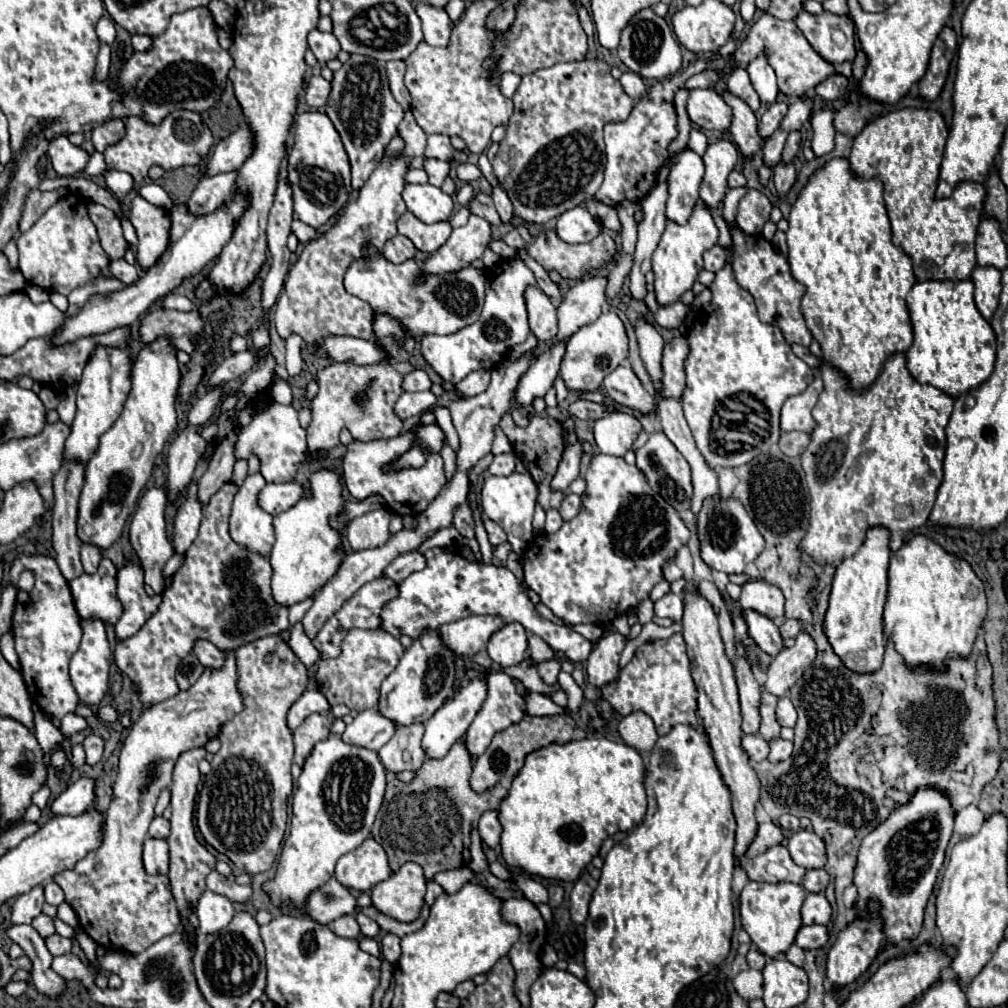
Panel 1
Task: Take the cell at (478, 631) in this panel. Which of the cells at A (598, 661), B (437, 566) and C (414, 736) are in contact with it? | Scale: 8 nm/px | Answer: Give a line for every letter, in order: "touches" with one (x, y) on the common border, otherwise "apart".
A: apart
B: touches (471, 615)
C: apart

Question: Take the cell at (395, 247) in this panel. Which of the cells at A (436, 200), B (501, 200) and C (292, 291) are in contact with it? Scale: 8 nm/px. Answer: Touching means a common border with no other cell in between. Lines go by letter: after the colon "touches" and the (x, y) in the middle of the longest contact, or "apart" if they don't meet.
A: apart
B: apart
C: touches (386, 240)

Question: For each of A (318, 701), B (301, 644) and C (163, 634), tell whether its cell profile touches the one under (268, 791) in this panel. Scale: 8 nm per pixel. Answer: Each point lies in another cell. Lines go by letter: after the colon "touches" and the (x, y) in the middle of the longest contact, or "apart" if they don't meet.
A: touches (289, 709)
B: touches (297, 656)
C: touches (255, 640)

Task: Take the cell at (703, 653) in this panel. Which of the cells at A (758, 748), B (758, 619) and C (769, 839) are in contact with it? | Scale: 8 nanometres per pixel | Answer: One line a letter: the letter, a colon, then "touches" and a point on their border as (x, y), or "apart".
A: touches (743, 748)
B: apart
C: touches (751, 839)

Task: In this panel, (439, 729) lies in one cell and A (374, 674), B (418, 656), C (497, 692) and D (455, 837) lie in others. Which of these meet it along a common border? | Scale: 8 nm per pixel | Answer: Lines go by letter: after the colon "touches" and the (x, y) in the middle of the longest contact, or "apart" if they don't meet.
A: apart
B: touches (438, 708)
C: touches (481, 705)
D: touches (446, 754)

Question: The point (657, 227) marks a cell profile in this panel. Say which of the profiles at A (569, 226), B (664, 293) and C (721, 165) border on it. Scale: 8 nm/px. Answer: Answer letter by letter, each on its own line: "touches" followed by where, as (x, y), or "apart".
A: apart
B: touches (657, 245)
C: apart

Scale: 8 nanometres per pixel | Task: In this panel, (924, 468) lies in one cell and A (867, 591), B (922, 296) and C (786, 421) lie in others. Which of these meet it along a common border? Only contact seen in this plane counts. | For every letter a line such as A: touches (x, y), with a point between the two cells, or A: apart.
A: touches (865, 539)
B: touches (925, 383)
C: touches (816, 402)

